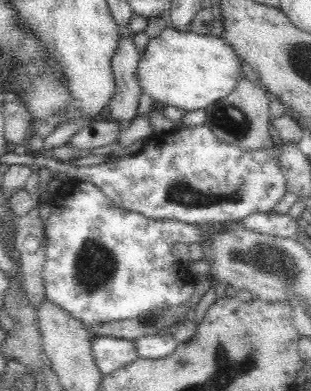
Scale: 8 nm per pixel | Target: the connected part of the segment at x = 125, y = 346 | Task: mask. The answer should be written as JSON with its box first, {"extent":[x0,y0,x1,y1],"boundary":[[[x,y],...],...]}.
{"extent":[90,336,138,375],"boundary":[[[111,336],[92,337],[90,352],[94,364],[103,375],[109,375],[138,358],[131,340]]]}

